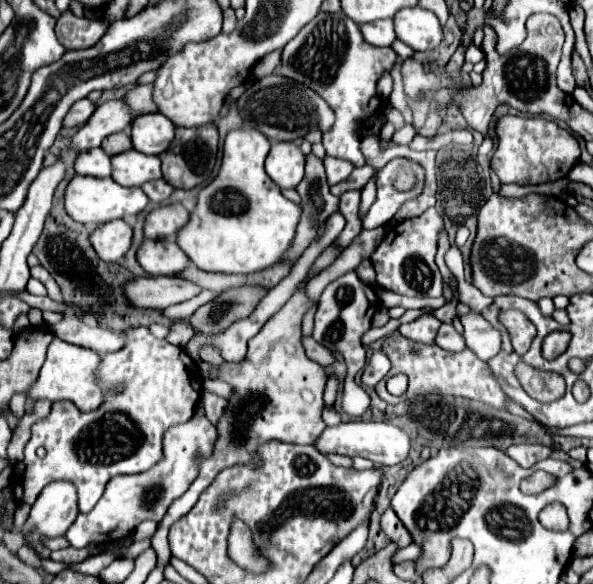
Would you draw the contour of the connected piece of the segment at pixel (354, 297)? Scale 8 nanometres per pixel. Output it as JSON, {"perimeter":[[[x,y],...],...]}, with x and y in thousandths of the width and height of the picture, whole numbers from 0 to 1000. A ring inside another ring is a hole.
{"perimeter":[[[583,466],[580,473],[567,476],[563,483],[556,483],[550,490],[550,497],[540,507],[540,521],[533,531],[533,545],[530,545],[530,572],[526,579],[533,586],[540,586],[543,592],[550,592],[560,603],[570,603],[580,610],[583,623],[587,623],[587,644],[600,644],[600,637],[607,637],[617,623],[617,599],[607,589],[607,575],[624,565],[624,548],[637,531],[637,507],[631,503],[631,497],[614,486],[600,466]]]}

